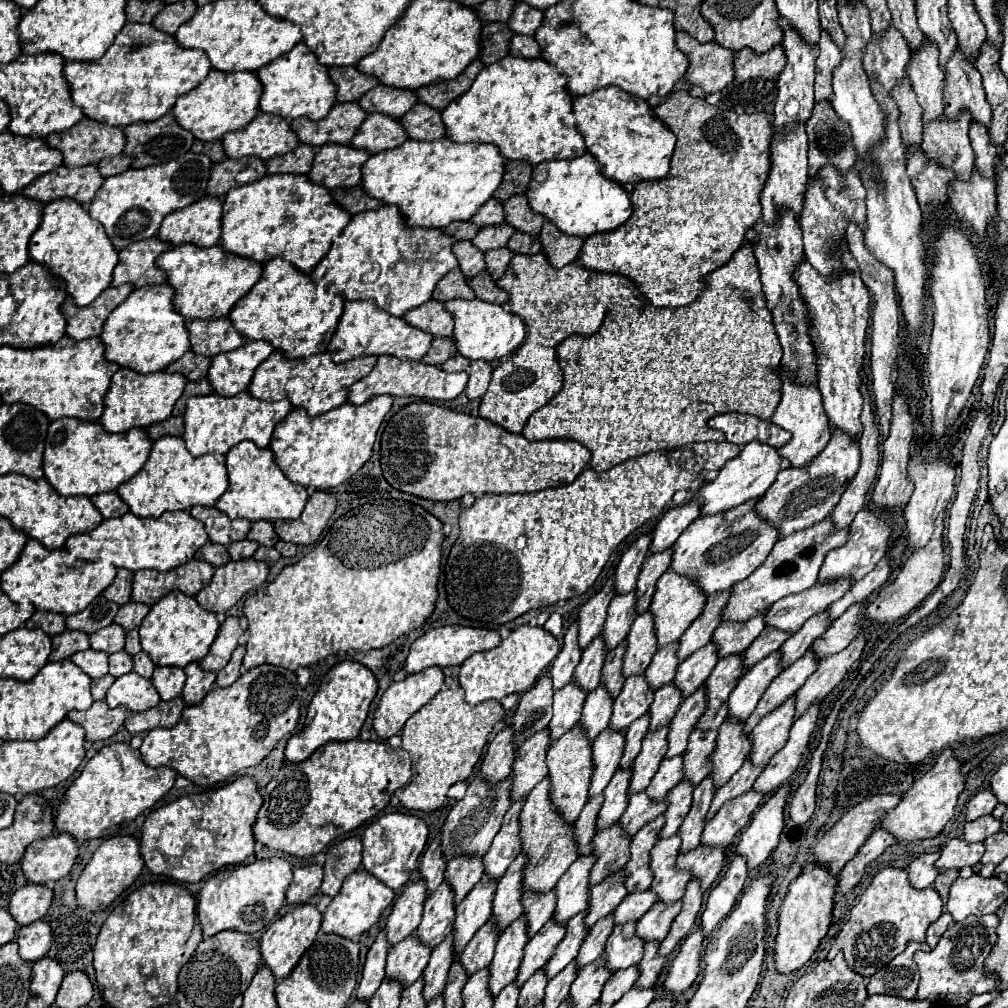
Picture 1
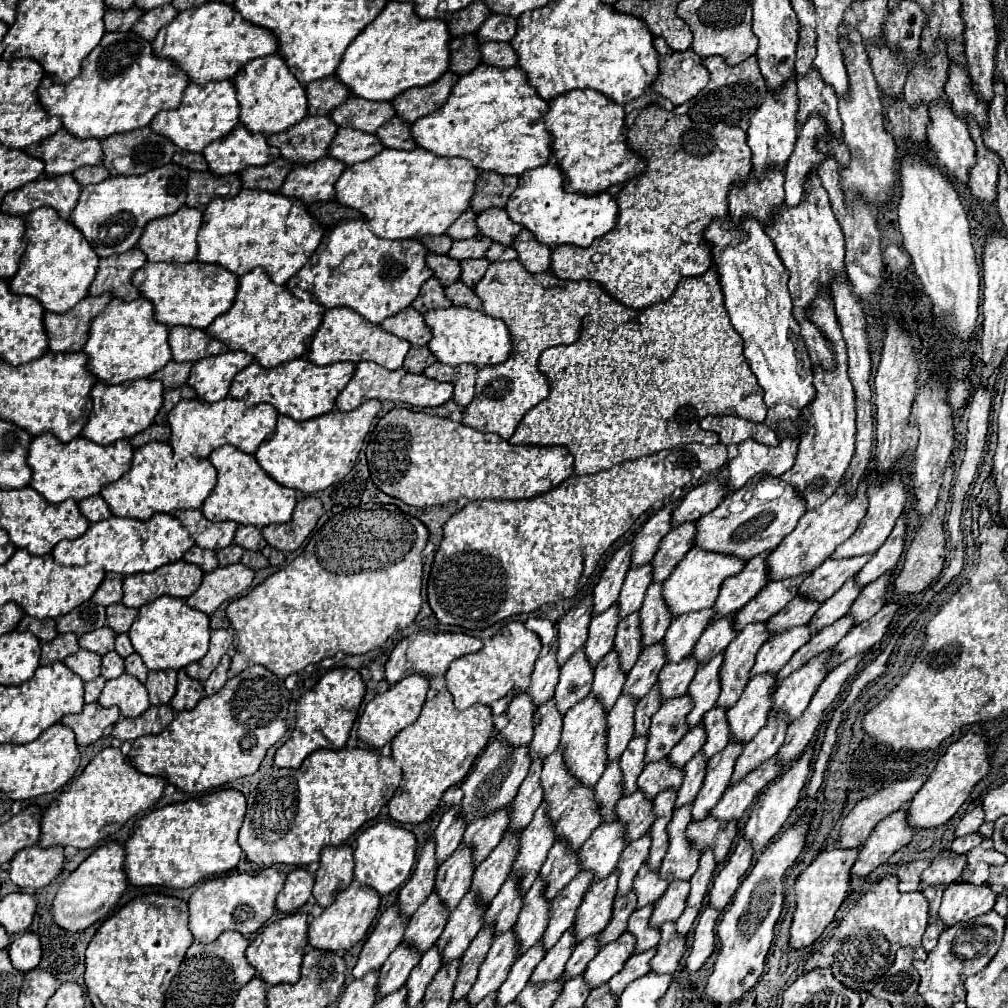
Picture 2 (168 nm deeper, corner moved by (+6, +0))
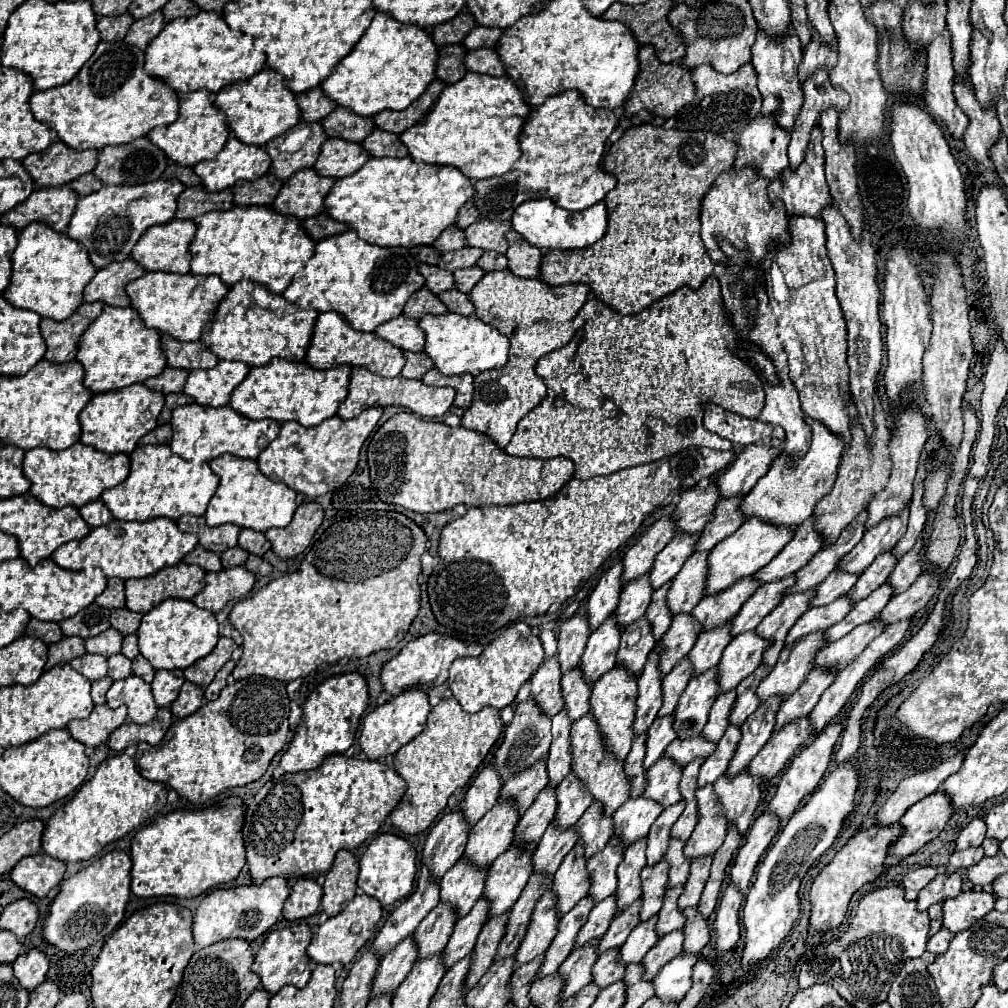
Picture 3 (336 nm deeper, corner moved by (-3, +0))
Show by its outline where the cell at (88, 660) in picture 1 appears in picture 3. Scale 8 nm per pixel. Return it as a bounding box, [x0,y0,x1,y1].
[70,654,108,680]

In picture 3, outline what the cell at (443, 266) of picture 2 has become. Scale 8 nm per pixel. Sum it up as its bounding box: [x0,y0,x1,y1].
[418,264,454,294]

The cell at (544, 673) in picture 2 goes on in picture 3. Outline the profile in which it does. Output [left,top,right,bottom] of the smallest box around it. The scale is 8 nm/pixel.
[558,614,590,674]

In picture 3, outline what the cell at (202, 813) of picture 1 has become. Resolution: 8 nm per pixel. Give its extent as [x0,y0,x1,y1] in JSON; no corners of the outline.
[132,796,246,898]

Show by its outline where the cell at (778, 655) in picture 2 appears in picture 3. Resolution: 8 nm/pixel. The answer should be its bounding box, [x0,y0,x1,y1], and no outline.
[786,596,852,646]

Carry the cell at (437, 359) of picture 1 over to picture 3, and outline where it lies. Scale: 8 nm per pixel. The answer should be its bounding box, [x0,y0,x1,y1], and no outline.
[402,352,434,378]

